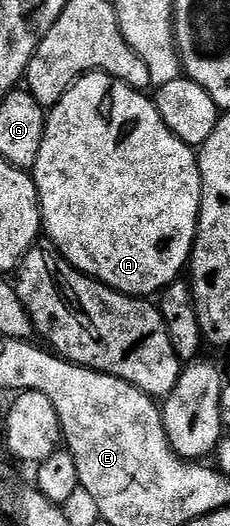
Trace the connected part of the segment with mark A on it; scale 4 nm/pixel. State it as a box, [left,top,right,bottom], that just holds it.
[34,71,202,297]

